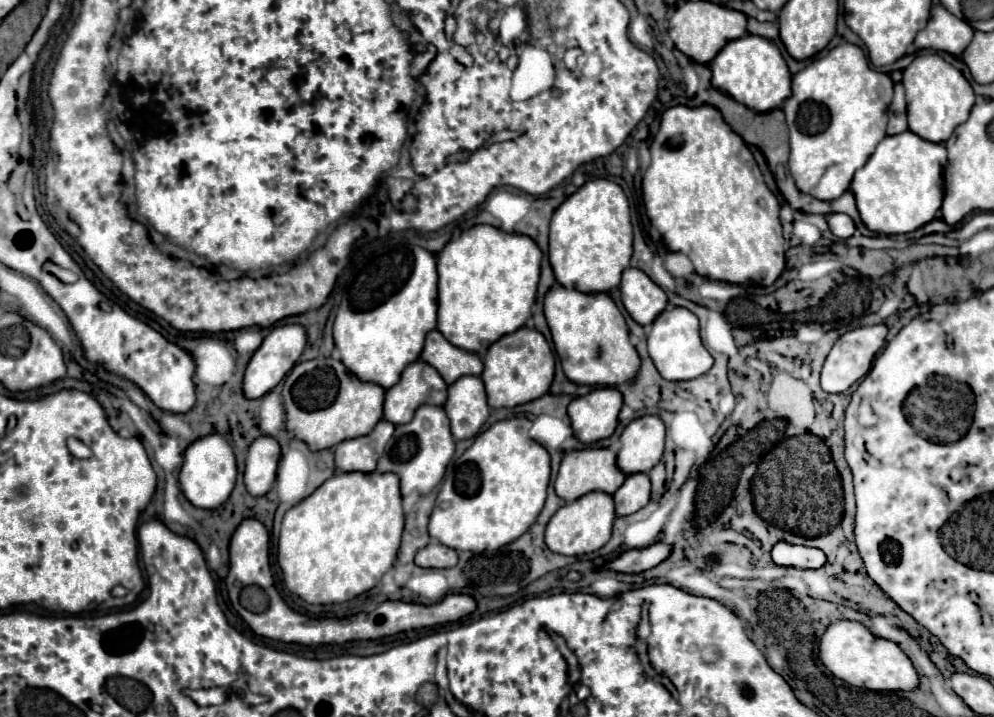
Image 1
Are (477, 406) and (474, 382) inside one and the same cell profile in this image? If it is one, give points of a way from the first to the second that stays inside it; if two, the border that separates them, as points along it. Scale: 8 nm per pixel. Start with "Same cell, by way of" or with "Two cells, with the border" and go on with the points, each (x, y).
Same cell, by way of (479, 403)

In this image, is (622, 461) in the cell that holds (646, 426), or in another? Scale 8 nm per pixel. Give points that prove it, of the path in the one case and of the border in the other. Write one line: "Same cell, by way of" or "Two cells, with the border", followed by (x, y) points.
Same cell, by way of (641, 446)

